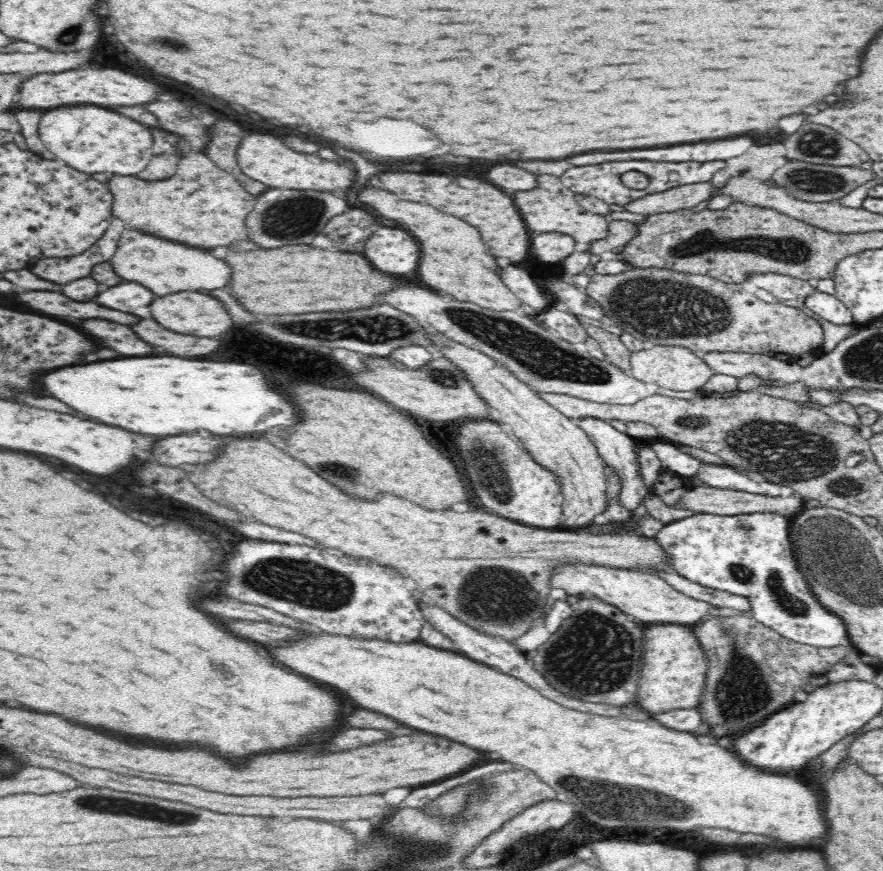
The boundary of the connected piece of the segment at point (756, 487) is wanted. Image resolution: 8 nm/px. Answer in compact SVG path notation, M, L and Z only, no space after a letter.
M702 463L693 476L707 487L739 490L764 496L780 496L780 485L749 473L734 470L734 467Z

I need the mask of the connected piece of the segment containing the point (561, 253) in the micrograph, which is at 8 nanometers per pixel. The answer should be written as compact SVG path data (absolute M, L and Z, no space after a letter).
M560 232L529 233L530 252L543 263L560 264L563 259L574 253L575 240Z

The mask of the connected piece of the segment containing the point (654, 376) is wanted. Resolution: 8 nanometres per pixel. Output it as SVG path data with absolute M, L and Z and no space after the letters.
M655 345L648 350L631 352L630 374L642 382L651 382L658 387L686 392L697 391L714 375L713 370L706 364L699 354L681 346Z

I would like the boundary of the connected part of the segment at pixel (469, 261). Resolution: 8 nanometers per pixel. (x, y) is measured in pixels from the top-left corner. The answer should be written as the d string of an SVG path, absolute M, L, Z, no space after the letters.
M372 186L362 188L358 192L358 200L370 206L378 216L394 220L398 228L408 230L418 240L420 252L422 252L420 262L418 262L418 276L422 282L426 282L426 286L452 294L460 302L471 302L485 309L521 310L521 300L510 292L503 282L500 282L494 256L486 250L474 226L450 214L442 214L440 210L434 210L434 206L400 200L396 194L390 194Z

